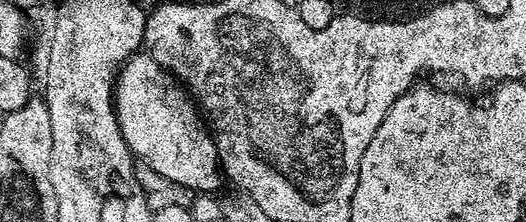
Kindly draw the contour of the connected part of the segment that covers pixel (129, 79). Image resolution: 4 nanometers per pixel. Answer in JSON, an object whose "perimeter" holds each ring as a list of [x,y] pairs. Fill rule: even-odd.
{"perimeter":[[[147,54],[131,57],[118,75],[115,103],[123,138],[140,163],[159,170],[159,174],[179,182],[194,194],[217,192],[221,180],[223,184],[217,141],[213,139],[198,105],[172,72],[159,66],[159,62]]]}

